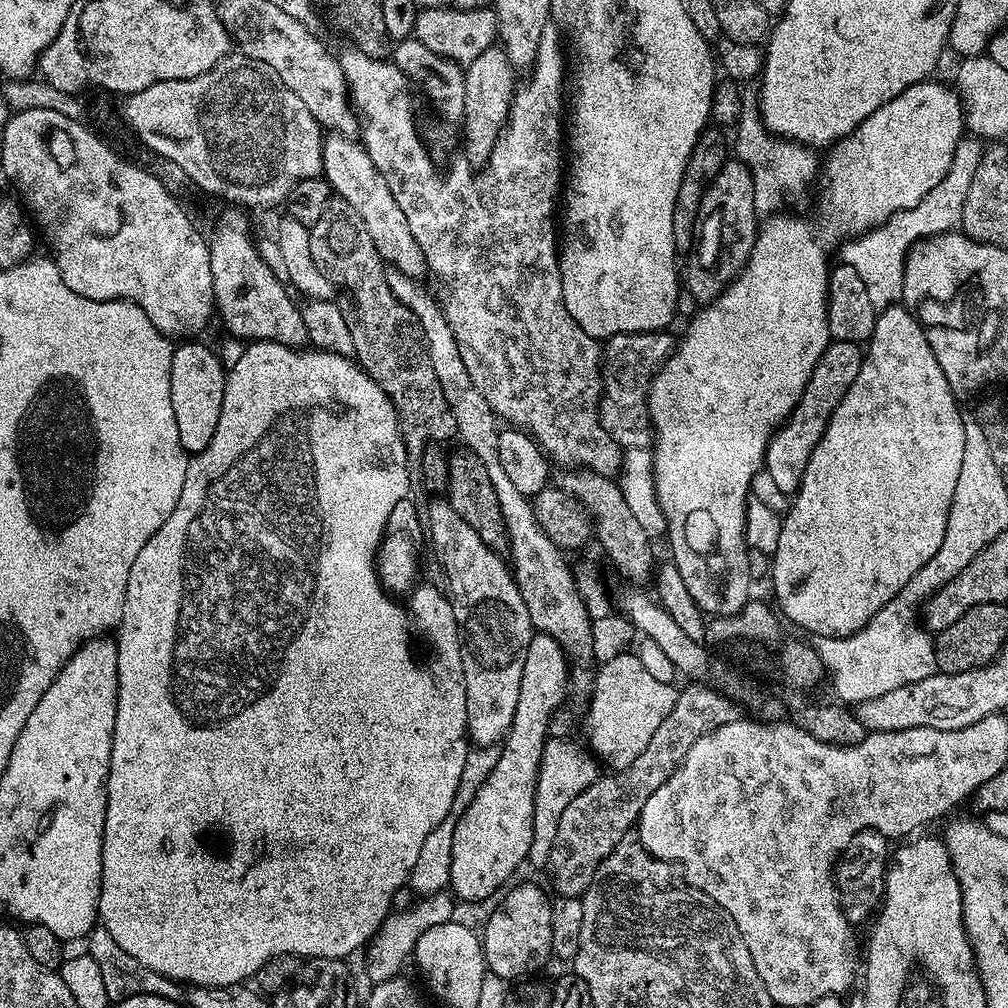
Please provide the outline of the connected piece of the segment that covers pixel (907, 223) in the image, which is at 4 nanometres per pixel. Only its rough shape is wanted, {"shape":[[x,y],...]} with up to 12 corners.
{"shape":[[960,139],[918,206],[843,245],[878,310],[901,303],[909,248],[959,225],[980,165]]}

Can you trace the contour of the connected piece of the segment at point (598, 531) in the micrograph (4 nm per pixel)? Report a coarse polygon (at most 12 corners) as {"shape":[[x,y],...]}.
{"shape":[[568,470],[559,487],[633,585],[653,575],[646,530],[615,479]]}

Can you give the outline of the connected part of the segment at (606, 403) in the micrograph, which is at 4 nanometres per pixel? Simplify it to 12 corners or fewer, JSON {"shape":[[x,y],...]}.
{"shape":[[671,331],[608,337],[600,421],[619,448],[653,443],[648,388]]}

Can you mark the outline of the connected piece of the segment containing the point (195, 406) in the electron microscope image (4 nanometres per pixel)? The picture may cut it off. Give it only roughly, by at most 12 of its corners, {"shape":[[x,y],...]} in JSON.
{"shape":[[173,347],[170,402],[185,452],[210,446],[226,369],[216,348]]}

